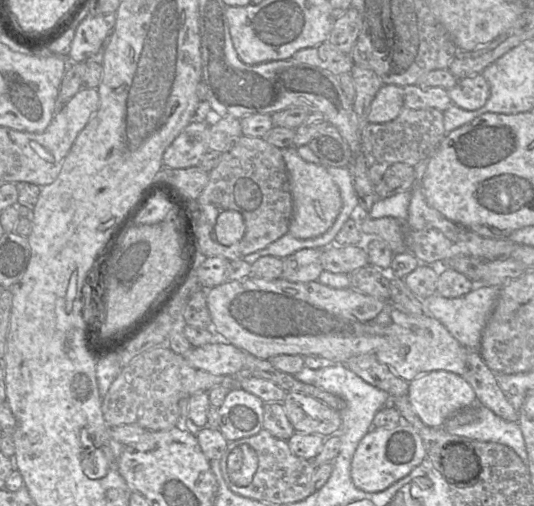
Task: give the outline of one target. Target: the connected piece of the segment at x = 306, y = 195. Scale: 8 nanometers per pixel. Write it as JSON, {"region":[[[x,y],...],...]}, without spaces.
{"region":[[[290,146],[282,150],[292,194],[293,210],[288,232],[297,239],[311,239],[322,235],[335,223],[341,208],[339,188],[327,169],[302,159],[298,147]]]}

